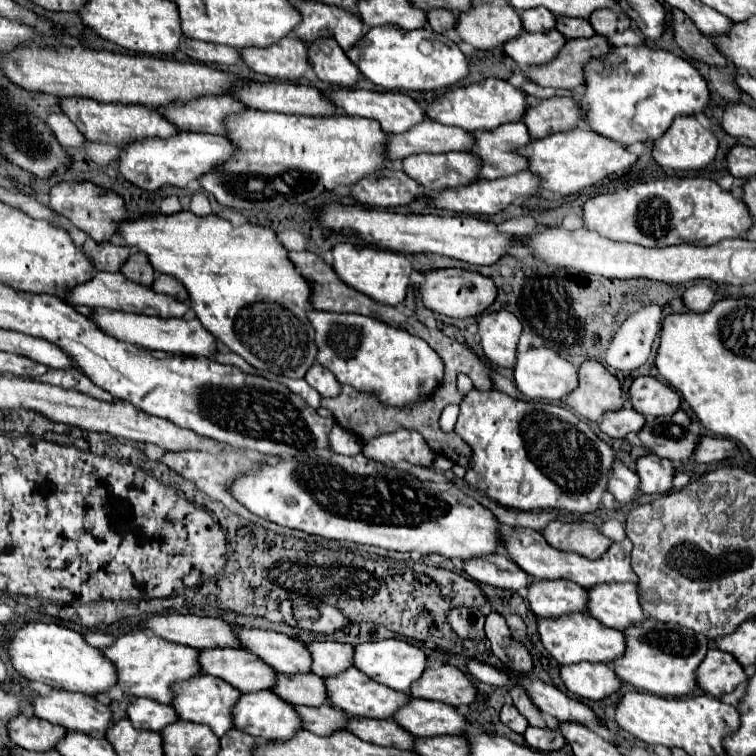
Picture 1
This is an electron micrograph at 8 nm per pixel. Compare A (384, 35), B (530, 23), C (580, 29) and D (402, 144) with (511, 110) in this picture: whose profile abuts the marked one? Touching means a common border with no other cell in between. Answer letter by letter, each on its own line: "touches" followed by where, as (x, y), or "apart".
A: touches (451, 87)
B: apart
C: apart
D: touches (450, 125)

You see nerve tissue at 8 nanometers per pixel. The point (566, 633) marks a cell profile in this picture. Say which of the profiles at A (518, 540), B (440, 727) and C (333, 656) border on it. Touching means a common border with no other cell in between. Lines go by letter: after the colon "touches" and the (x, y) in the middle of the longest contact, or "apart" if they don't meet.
A: apart
B: apart
C: apart

